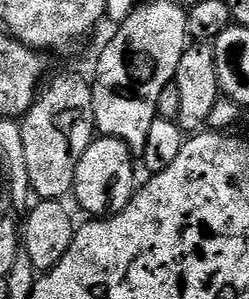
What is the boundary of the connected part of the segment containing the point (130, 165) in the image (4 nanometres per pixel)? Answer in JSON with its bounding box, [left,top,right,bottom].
[71,135,138,218]

